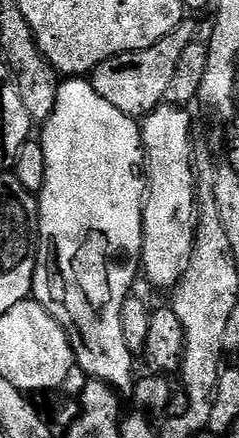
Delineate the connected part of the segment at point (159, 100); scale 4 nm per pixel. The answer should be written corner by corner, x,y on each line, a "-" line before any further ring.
181,21
170,34
163,36
163,40
159,40
151,48
103,60
103,64
94,68
91,75
95,92
99,92
99,96
103,96
103,100
109,101
114,108
119,108
119,112
138,120
144,119
145,115
165,102
167,88
174,79
182,53
198,37
196,24
189,21

